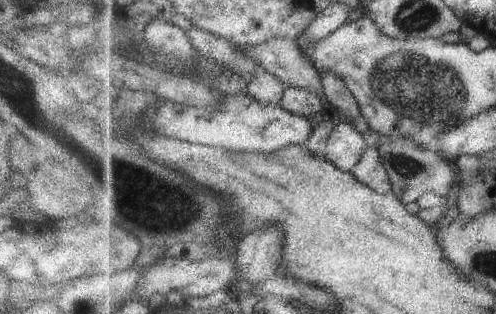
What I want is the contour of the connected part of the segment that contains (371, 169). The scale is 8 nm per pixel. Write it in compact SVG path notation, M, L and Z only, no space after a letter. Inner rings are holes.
M378 140L371 143L368 152L362 157L360 163L354 168L354 176L364 182L366 186L374 188L376 192L393 192L392 180L382 164L382 155L378 147Z

